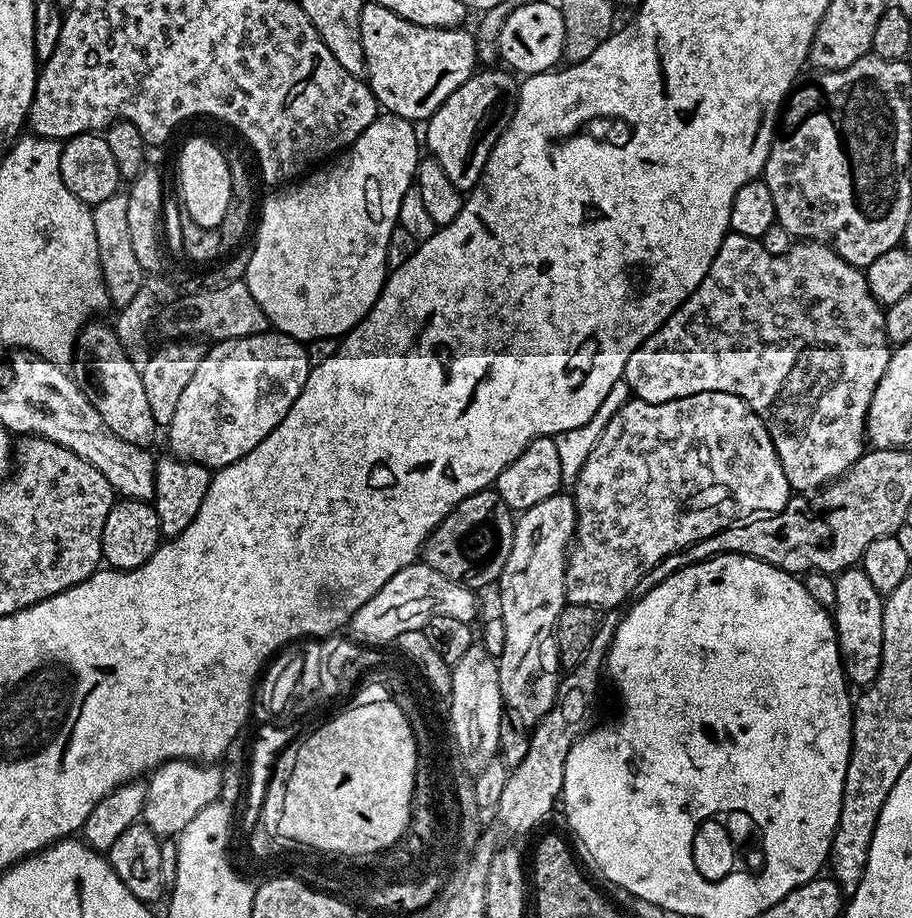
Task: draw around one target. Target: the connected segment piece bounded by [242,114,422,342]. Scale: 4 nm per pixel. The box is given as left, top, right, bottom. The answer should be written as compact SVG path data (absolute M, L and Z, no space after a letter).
M377 115L373 124L366 126L364 133L354 143L348 145L343 152L339 153L334 162L325 163L323 166L309 171L299 182L289 183L287 186L273 191L276 192L273 196L265 198L264 209L261 212L259 209L258 212L260 229L256 232L256 245L253 246L252 253L248 256L248 265L242 272L242 278L250 286L250 294L254 294L254 298L258 300L258 306L262 306L262 310L268 316L269 325L275 331L286 336L292 336L301 342L307 342L314 338L326 338L327 336L343 337L351 332L374 306L374 302L380 297L380 291L384 289L384 281L389 273L387 246L390 242L391 232L398 225L398 210L402 206L402 198L406 194L406 190L413 187L416 179L416 167L420 165L422 159L422 153L420 153L420 148L422 152L422 144L421 141L420 144L416 141L416 128L417 125L413 121L401 116Z

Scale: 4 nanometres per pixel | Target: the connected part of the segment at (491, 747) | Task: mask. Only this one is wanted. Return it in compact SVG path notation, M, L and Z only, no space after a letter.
M473 642L462 662L452 665L452 694L447 704L448 724L452 727L452 736L460 751L459 763L477 774L490 761L497 759L500 721L506 716L504 695L500 689L500 665L497 657L485 650L483 643Z

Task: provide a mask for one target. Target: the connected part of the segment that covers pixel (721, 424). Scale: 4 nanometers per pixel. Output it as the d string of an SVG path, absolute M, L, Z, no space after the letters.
M703 392L690 394L686 398L674 398L670 402L651 404L645 400L629 398L610 418L606 430L598 438L594 450L590 450L590 458L586 458L586 466L582 466L576 475L574 485L574 499L576 502L576 539L568 553L568 569L566 570L566 601L569 604L594 606L601 610L612 610L629 595L635 593L638 582L642 582L642 574L650 574L662 558L683 548L689 548L700 540L710 538L722 530L733 527L741 522L747 522L761 514L781 512L790 499L788 479L784 473L782 462L774 450L774 442L758 414L742 398L725 392Z

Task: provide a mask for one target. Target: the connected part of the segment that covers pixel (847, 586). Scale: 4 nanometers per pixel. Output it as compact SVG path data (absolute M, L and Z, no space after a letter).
M853 566L845 568L843 572L835 577L836 591L834 609L834 623L836 626L836 641L840 647L840 661L844 667L844 675L849 685L866 686L878 678L878 666L882 666L882 610L884 609L884 597L874 585L870 578L866 578L863 567Z

